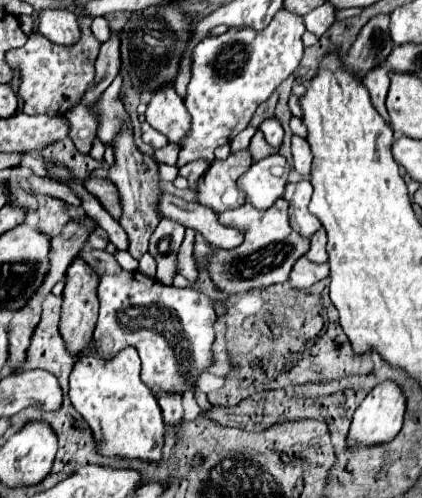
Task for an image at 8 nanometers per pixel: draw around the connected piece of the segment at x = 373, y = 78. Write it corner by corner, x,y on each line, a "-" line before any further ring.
383,63
381,67
369,71
369,75
365,77
365,87
369,91
369,97
371,97
371,103
375,103
375,109
377,113
389,121
389,115
387,115
387,109
385,109
385,97
387,97
387,91
389,91
389,69
387,65

